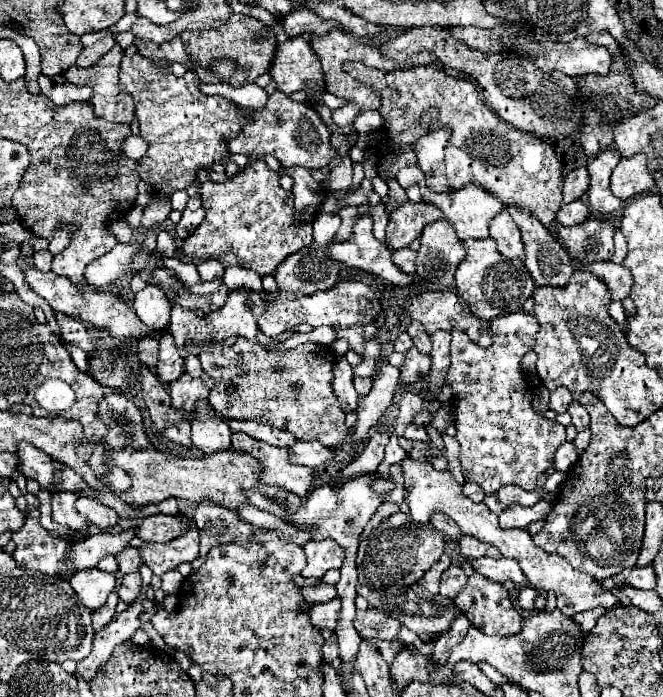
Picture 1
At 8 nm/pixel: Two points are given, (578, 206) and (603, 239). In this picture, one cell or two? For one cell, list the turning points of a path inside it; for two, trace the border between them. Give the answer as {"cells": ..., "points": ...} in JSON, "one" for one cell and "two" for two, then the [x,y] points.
{"cells":"two","points":[[558,224],[564,225],[565,227],[572,227],[573,225],[580,225],[581,223],[584,223],[587,219],[590,219],[592,216]]}

